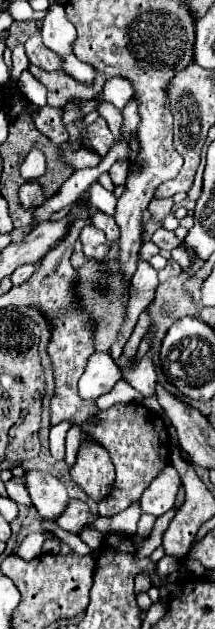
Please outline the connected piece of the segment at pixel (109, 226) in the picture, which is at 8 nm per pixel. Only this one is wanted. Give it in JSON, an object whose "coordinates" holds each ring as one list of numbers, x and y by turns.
{"coordinates":[[96,211,94,217,90,217,90,223,92,223,94,227,102,229,102,231,108,235,108,241,110,241,110,243,114,243,114,241,118,239,118,235,120,235,120,229,118,229,114,217,110,217,110,215,102,213,102,211]]}

